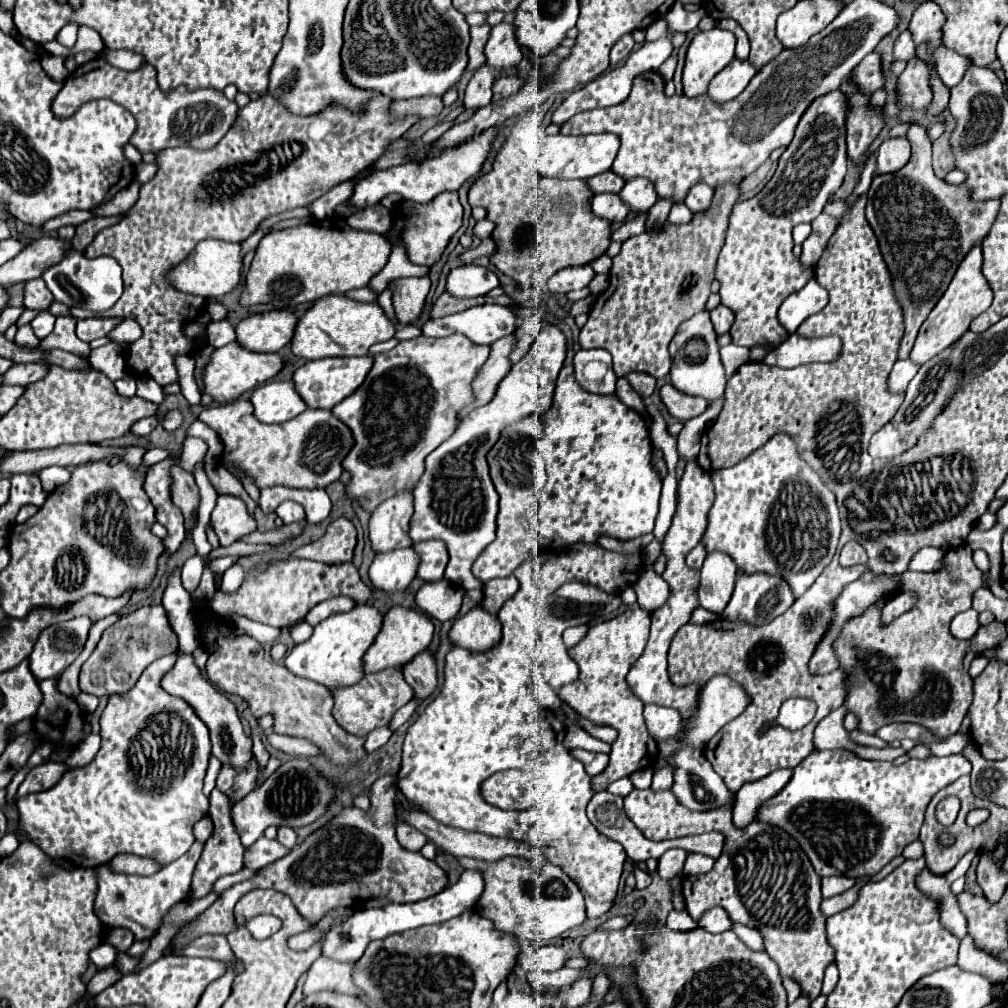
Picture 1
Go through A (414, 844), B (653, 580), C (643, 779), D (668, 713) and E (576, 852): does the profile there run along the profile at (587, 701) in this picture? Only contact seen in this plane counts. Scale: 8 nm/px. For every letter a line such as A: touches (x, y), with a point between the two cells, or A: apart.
A: apart
B: touches (643, 609)
C: touches (640, 769)
D: touches (644, 717)
E: touches (591, 784)

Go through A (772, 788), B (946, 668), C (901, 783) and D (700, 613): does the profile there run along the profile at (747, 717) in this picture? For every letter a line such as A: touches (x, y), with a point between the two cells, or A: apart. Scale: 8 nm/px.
A: touches (764, 776)
B: touches (844, 684)
C: touches (804, 758)
D: touches (703, 624)

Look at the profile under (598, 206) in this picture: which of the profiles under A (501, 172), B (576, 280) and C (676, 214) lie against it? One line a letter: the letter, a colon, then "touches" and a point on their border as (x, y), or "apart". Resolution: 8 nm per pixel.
A: touches (595, 214)
B: apart
C: apart

